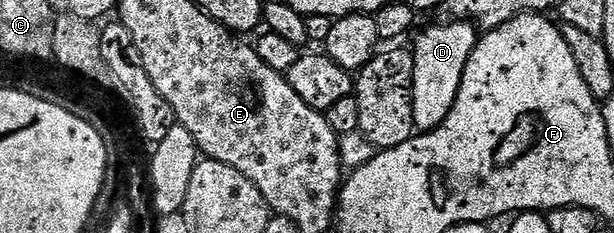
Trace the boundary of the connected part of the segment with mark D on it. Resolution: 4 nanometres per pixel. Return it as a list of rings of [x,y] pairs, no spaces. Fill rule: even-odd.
[[[443,21],[428,27],[416,39],[414,46],[414,81],[412,82],[412,100],[414,101],[414,121],[416,131],[432,131],[454,109],[458,89],[470,57],[478,42],[478,28],[467,21]]]

